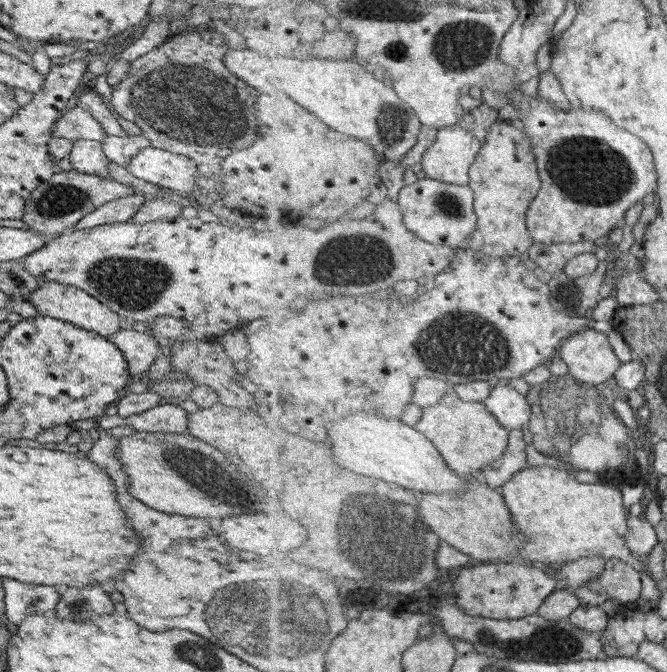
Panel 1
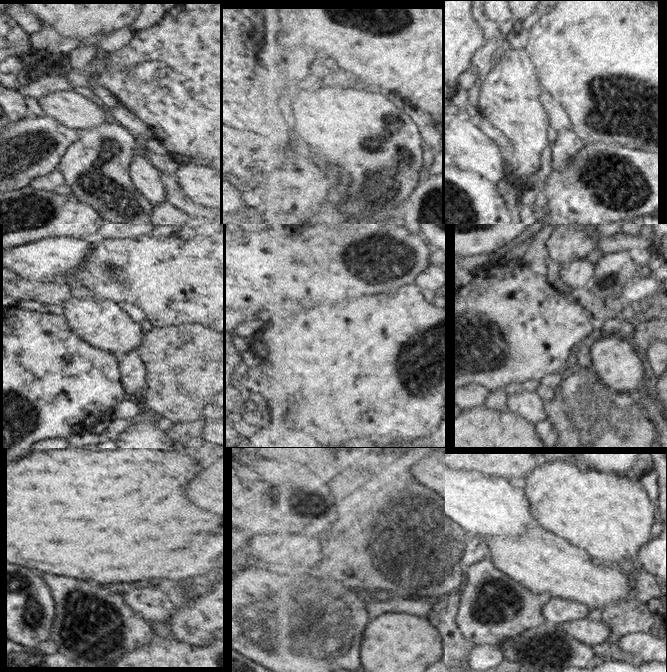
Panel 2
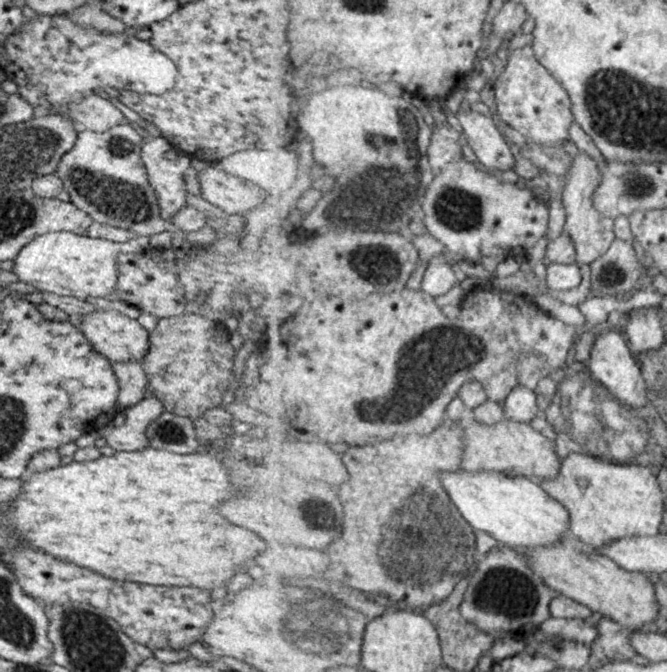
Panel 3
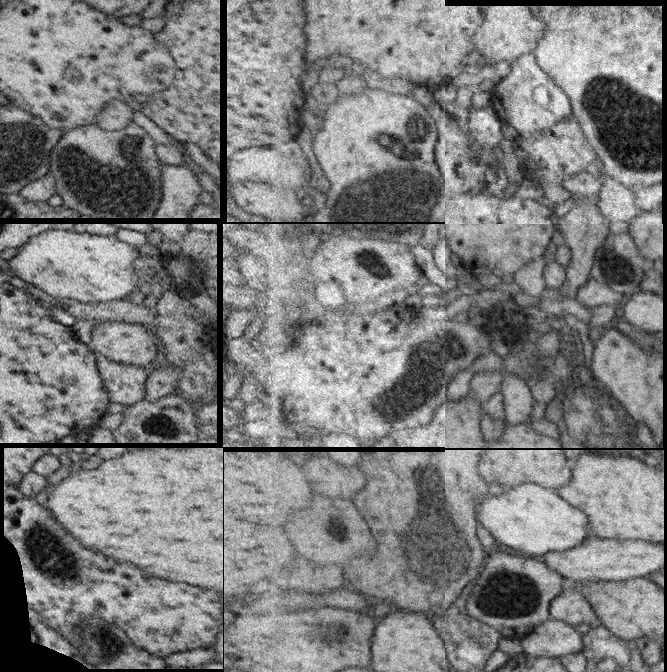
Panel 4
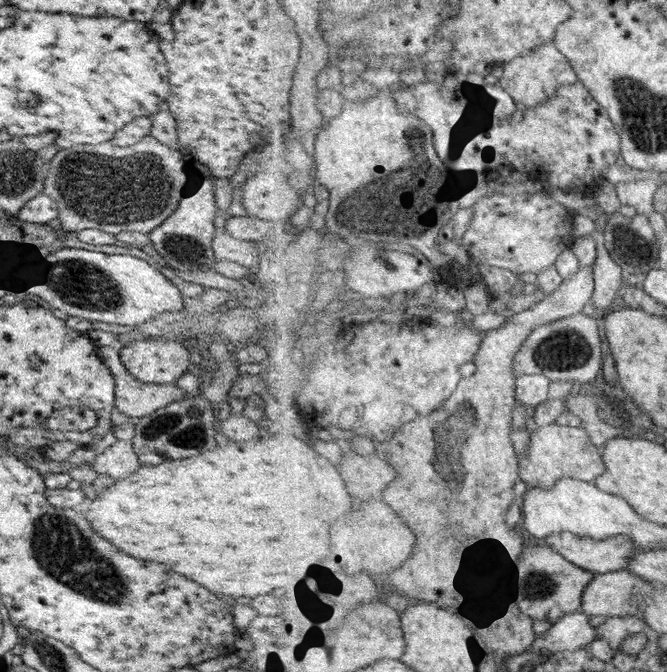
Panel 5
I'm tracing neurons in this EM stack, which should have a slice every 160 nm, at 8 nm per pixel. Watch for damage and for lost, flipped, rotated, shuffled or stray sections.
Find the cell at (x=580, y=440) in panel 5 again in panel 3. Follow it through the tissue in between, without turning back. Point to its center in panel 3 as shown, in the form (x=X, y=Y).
(x=515, y=447)

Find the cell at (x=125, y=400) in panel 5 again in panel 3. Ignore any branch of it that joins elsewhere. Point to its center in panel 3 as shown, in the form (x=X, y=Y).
(x=130, y=377)

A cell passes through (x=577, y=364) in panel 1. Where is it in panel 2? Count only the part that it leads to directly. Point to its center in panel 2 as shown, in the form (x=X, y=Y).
(x=612, y=355)

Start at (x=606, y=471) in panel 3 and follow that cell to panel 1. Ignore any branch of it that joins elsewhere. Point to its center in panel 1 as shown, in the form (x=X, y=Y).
(x=564, y=519)

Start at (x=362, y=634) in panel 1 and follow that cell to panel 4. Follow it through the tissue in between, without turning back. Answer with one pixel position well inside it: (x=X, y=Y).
(x=407, y=647)

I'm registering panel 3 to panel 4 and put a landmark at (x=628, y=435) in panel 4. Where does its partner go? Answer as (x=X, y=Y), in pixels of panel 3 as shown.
(x=632, y=435)

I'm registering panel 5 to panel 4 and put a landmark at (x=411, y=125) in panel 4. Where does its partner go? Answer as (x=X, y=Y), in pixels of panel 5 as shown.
(x=407, y=121)

